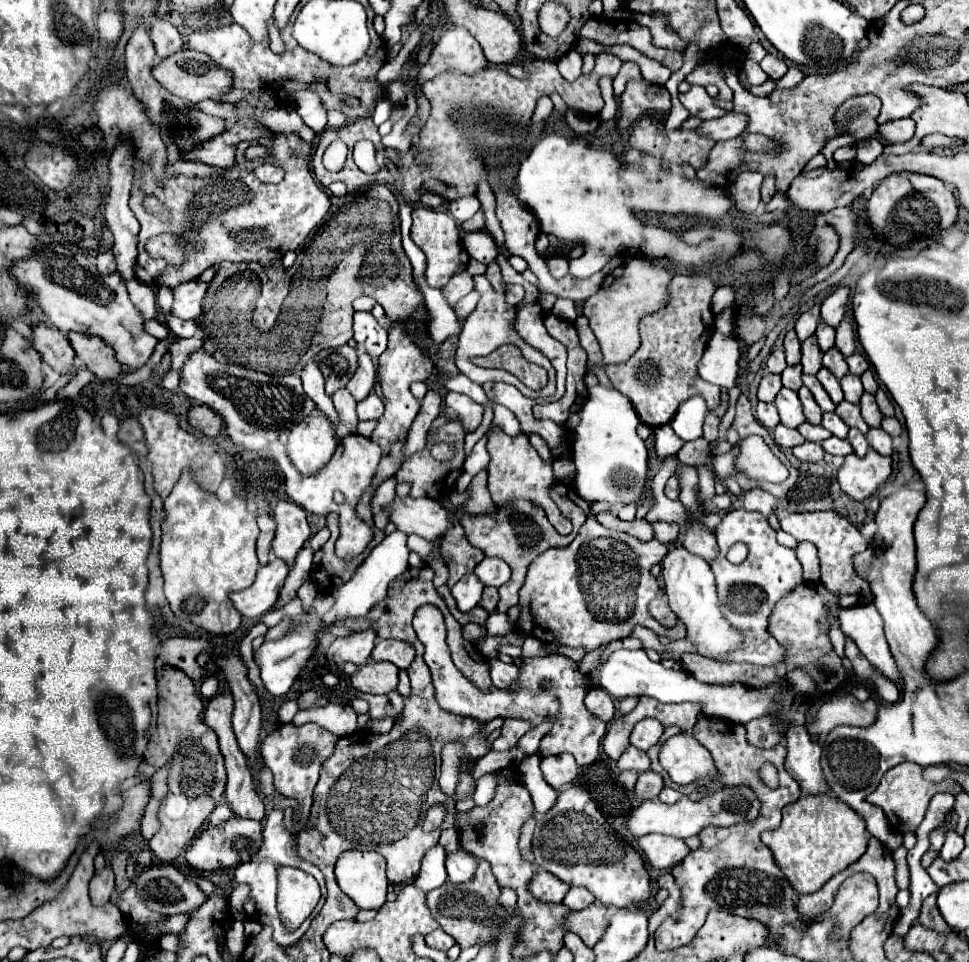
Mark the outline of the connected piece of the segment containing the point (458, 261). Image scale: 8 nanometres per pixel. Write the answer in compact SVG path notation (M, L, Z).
M427 207L415 208L412 212L412 230L410 230L410 238L414 240L414 244L426 254L428 258L428 270L426 270L426 278L428 278L428 284L432 288L444 288L448 284L448 280L456 274L456 272L462 272L466 270L466 264L468 264L468 254L464 252L462 248L462 242L460 242L460 228L456 224L456 220L446 214L446 212L436 212L433 209Z

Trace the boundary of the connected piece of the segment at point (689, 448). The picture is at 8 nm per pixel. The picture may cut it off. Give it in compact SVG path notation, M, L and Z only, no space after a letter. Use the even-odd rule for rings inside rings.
M700 438L700 440L694 440L694 442L684 444L684 446L676 452L676 458L680 460L680 464L702 466L702 464L706 464L706 460L708 460L706 448L708 448L708 440Z

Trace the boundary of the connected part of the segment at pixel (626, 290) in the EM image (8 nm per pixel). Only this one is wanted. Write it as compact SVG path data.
M632 256L626 264L612 270L604 278L600 290L584 302L584 316L590 320L590 328L602 348L602 364L626 362L638 350L640 318L666 306L670 300L668 284L672 278L674 274L668 268L662 268L656 260L646 256Z

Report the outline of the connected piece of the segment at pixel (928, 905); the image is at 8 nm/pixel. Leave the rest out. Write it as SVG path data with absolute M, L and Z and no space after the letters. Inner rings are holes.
M936 894L928 896L924 902L922 902L922 908L920 908L920 916L918 916L918 924L926 926L926 928L932 928L936 932L950 932L950 926L944 922L944 918L940 916L938 908L936 908Z

